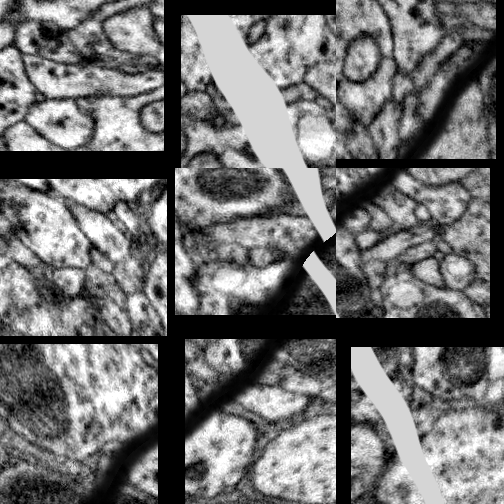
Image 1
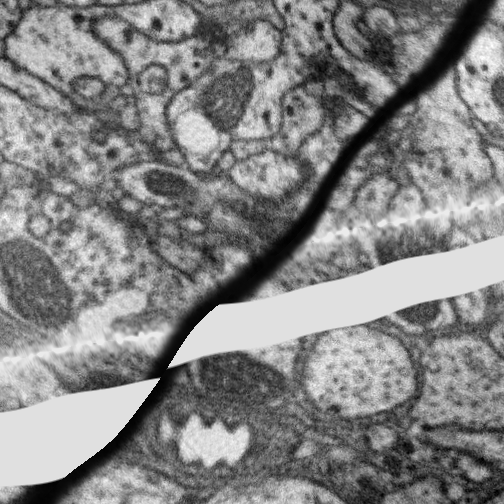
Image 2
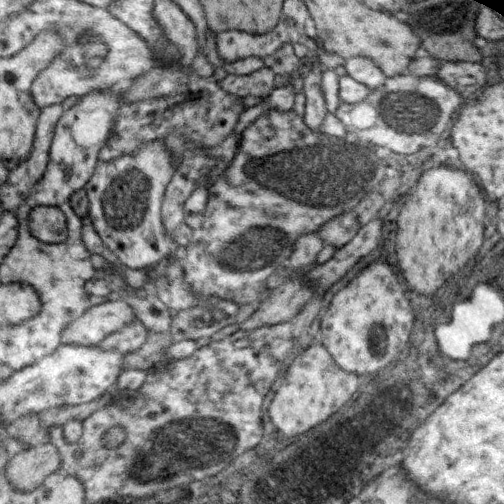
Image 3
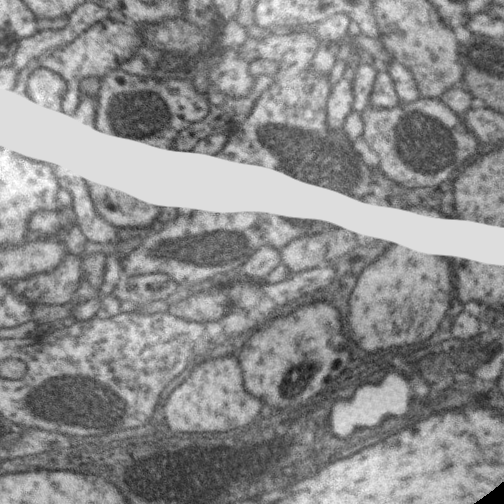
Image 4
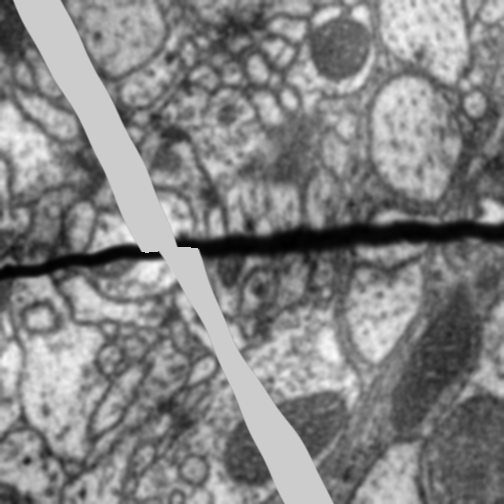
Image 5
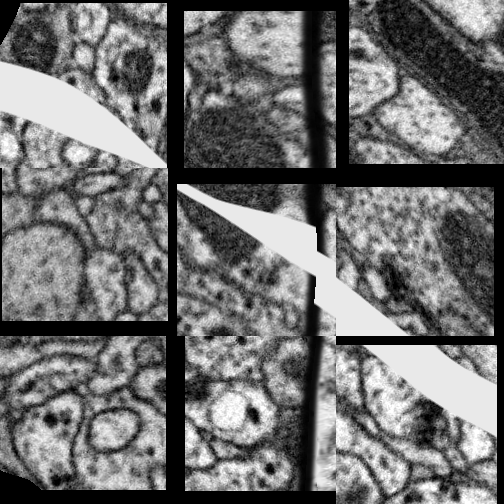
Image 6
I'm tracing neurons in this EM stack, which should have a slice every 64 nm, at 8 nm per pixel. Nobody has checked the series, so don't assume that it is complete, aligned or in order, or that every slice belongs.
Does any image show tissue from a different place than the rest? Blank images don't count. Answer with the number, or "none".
none

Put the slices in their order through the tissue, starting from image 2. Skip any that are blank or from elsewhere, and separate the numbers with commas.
2, 5, 4, 3, 1, 6

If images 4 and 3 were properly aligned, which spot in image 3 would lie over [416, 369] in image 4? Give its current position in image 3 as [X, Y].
[482, 287]

